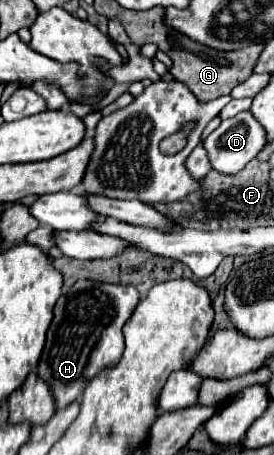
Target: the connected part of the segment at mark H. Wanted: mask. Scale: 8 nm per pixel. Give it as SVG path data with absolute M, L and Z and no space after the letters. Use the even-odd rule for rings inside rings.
M79 280L71 290L73 292L63 294L55 304L55 316L47 330L43 358L37 366L39 378L43 378L51 388L57 410L67 408L77 400L83 394L87 380L119 362L125 348L121 328L139 302L135 286Z

